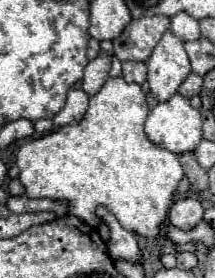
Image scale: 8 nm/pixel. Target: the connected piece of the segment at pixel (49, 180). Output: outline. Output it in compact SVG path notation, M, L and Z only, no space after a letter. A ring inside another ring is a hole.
M110 77L104 87L90 97L88 111L78 125L66 125L38 139L28 139L18 149L16 165L20 169L20 183L26 187L26 195L32 199L66 199L70 203L70 215L76 215L92 227L96 225L96 205L104 205L128 231L134 231L142 237L156 237L168 217L168 209L174 201L174 193L184 177L184 171L178 163L178 155L148 141L144 133L148 111L146 97L138 83L126 83L122 77Z

